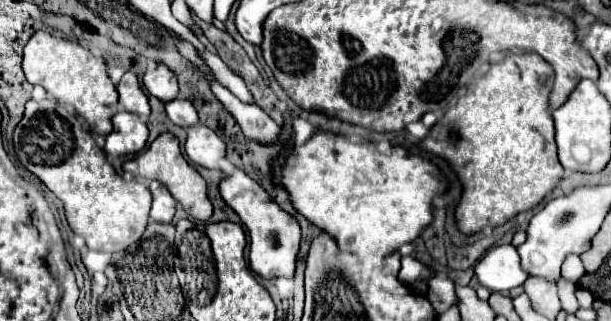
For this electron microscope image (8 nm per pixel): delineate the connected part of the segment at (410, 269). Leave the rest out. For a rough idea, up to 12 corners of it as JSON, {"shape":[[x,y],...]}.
{"shape":[[411,255],[401,257],[401,283],[413,285],[423,265]]}

